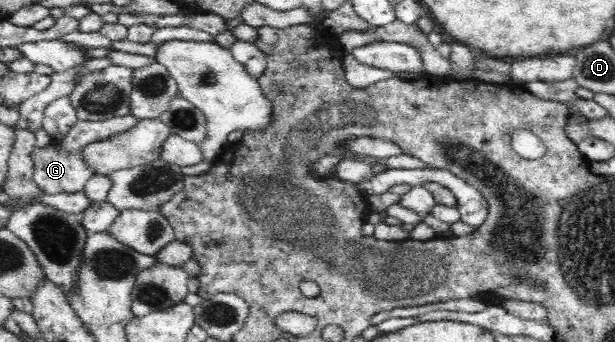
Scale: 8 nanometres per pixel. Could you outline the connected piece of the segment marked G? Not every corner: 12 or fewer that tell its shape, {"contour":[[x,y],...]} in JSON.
{"contour":[[33,146],[34,181],[45,195],[79,192],[95,174],[82,148]]}

